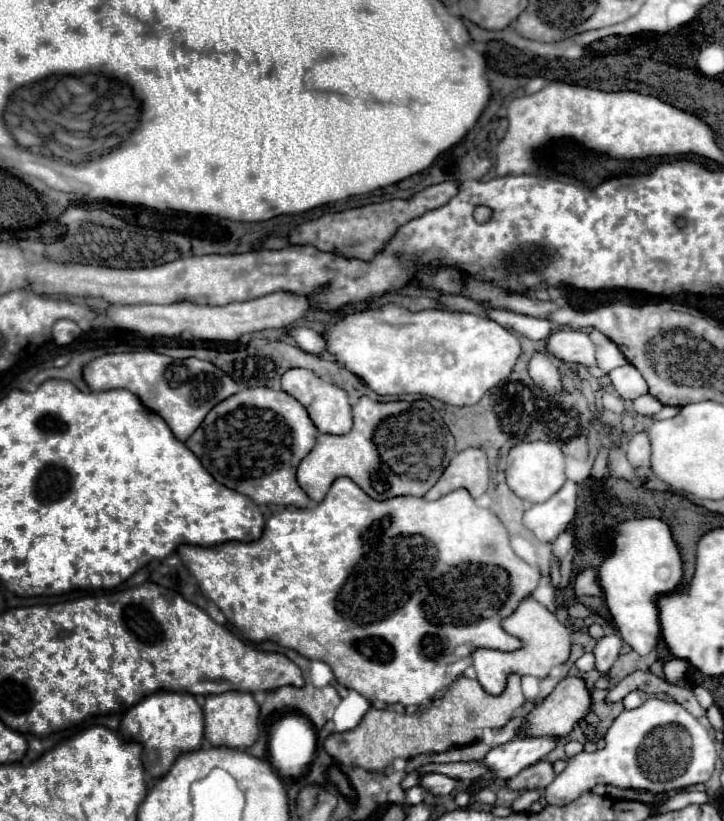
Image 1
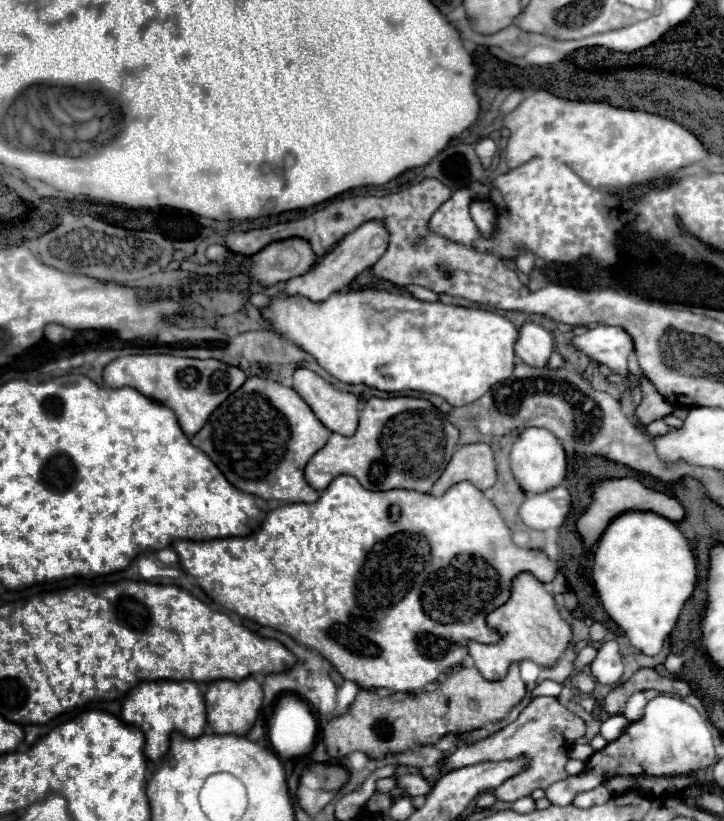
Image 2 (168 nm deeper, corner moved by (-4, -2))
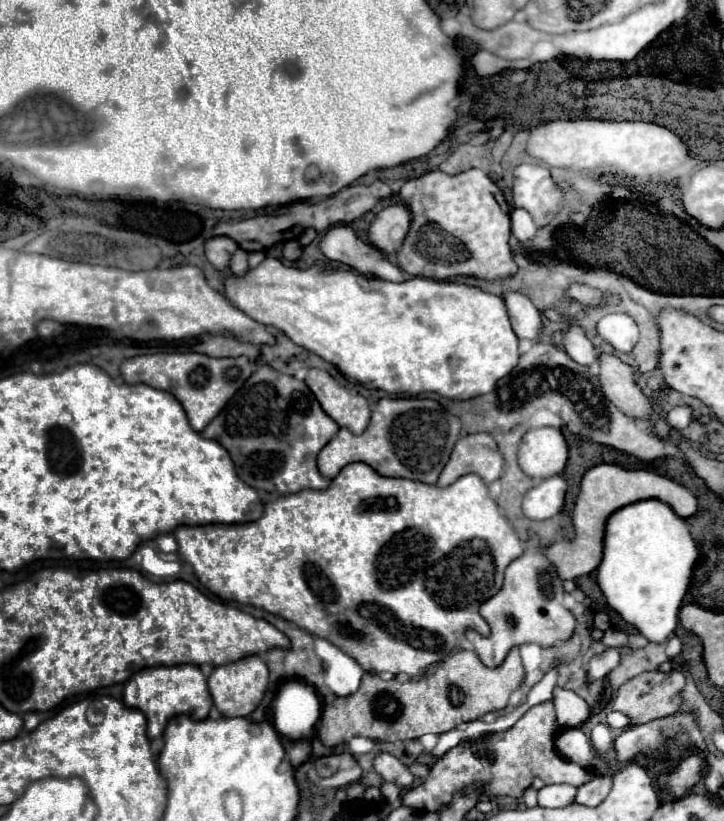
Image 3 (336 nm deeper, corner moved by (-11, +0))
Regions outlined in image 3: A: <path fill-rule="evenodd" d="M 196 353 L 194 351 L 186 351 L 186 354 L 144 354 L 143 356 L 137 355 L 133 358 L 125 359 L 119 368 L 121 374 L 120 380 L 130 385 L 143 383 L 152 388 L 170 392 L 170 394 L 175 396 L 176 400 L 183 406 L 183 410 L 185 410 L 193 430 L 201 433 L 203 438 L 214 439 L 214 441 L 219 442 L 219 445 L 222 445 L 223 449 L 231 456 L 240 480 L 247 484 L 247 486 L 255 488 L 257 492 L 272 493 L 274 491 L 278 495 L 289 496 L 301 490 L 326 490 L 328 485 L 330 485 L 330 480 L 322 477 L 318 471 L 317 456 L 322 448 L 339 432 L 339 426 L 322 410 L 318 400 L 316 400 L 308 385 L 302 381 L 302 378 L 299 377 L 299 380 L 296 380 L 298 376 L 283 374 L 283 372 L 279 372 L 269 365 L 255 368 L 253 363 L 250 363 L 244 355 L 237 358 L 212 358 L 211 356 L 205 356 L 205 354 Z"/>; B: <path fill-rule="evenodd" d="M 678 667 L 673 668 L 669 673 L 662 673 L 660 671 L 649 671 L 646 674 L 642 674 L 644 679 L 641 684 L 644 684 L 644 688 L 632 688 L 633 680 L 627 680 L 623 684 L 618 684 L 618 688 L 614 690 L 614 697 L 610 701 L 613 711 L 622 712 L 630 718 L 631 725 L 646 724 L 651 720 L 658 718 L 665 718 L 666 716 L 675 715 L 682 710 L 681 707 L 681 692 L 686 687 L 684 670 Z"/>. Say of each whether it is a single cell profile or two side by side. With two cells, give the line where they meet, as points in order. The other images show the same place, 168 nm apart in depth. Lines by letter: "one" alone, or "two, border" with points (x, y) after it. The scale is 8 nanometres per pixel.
A: two, border (256, 368), (228, 401), (201, 433)
B: one

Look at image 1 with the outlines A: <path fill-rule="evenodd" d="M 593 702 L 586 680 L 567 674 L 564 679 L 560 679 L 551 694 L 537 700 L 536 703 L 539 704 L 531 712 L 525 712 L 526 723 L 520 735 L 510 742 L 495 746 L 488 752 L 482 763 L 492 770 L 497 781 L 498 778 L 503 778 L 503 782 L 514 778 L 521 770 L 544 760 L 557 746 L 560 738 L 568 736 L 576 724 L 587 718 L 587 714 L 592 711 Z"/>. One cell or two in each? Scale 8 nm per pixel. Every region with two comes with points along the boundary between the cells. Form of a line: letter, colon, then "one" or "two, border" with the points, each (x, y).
A: two, border (519, 735), (541, 736), (551, 734), (558, 739)

